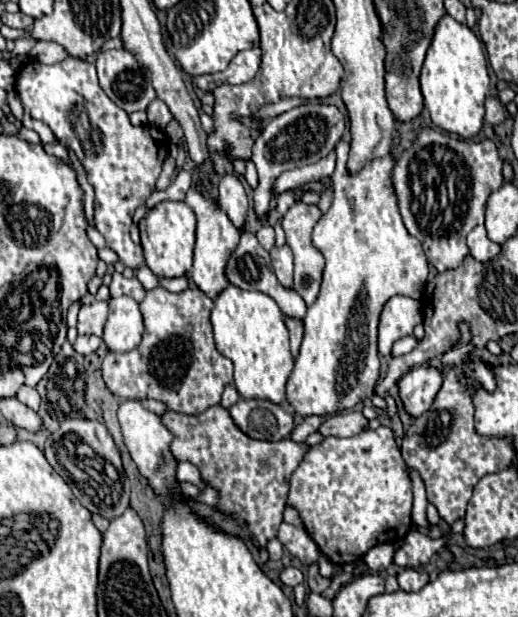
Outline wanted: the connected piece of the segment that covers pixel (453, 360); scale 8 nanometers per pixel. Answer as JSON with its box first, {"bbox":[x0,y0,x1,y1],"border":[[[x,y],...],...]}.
{"bbox":[443,323,473,367],"border":[[[461,323],[459,329],[461,329],[461,341],[443,355],[443,361],[445,361],[449,367],[459,365],[461,361],[465,363],[465,361],[467,361],[467,355],[469,355],[471,349],[473,349],[473,345],[469,343],[469,339],[471,339],[471,335],[469,335],[469,325],[467,325],[467,323]]]}

